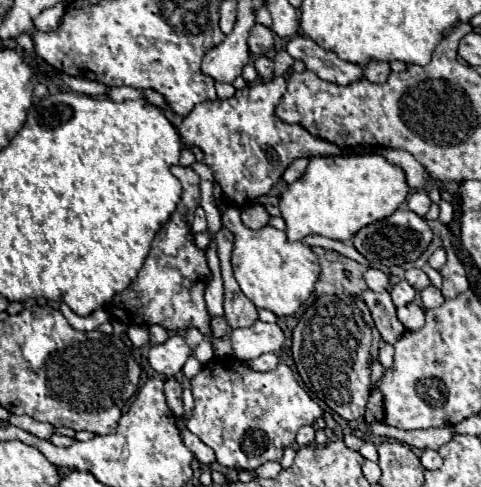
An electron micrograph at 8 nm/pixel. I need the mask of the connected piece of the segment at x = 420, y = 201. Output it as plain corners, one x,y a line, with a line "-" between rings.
416,190
416,192
412,192
410,196
408,196
408,208
412,210
412,212
416,212
418,216
426,216
426,212
428,212
428,208
430,208
430,204
432,204
432,200
428,198
428,194
424,192
424,190

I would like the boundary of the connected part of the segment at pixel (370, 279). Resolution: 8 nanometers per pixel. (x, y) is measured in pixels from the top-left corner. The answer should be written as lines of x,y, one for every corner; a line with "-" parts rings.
374,268
366,270
364,280
366,280
368,288
370,288
370,290
374,290
374,292
386,292
386,290
388,290
388,286
390,286
388,276
386,276
382,270
374,270

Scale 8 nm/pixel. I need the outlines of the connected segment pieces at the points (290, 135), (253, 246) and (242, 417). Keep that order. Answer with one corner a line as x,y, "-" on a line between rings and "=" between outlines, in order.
276,76
270,82
254,82
242,90
236,90
236,94
228,100
214,100
194,106
194,110
178,126
182,144
202,150
202,162
212,170
224,196
238,208
266,196
296,158
343,153
344,148
312,136
298,124
286,124
276,116
276,106
284,92
284,76
=
228,208
222,212
222,226
234,234
232,268
242,292
256,308
272,310
276,316
294,314
314,292
314,284
320,276
320,264
312,248
302,242
290,242
284,232
272,226
264,226
260,230
246,228
240,220
238,208
=
216,358
216,380
212,364
206,364
190,382
194,394
194,410
186,428
208,444
216,460
226,468
258,468
268,460
280,462
286,446
294,444
298,428
314,424
323,410
298,384
294,372
286,364
278,364
272,372
256,372
238,358

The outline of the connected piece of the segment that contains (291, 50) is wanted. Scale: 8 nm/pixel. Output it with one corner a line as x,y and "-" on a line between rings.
296,36
288,42
288,54
294,60
302,60
308,70
318,74
322,80
334,84
352,84
352,80
362,78
362,68
354,62
338,58
336,52
320,48
314,40
306,36

